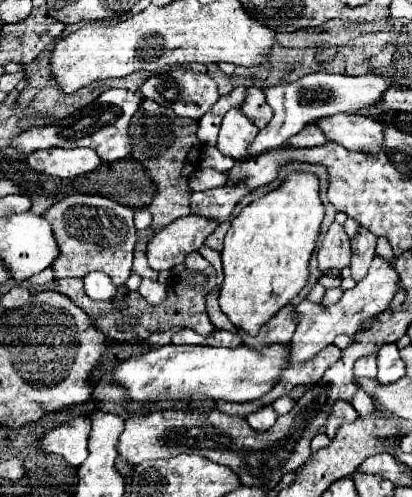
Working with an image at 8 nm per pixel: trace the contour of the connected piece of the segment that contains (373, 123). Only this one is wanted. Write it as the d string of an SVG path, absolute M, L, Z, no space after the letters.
M338 113L318 119L318 127L330 141L336 141L346 149L364 149L368 153L376 153L382 145L384 125L372 117Z

